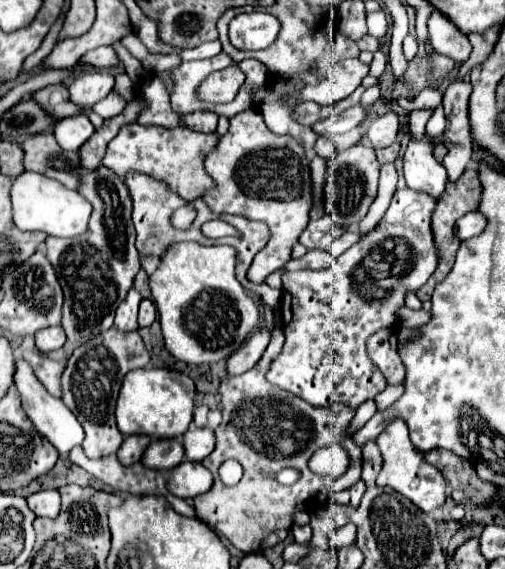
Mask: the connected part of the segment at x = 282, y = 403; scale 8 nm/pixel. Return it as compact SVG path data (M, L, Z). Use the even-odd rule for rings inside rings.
M274 329L270 345L250 371L238 377L226 375L220 381L218 393L222 397L222 423L214 431L216 449L202 461L202 465L214 475L214 485L208 493L194 497L196 517L228 537L228 541L244 553L264 551L282 543L292 529L292 513L298 503L308 501L326 487L324 477L312 473L308 467L308 459L314 451L332 443L344 443L350 459L348 471L344 473L344 489L360 479L362 469L362 451L354 445L352 437L344 435L354 417L354 409L346 409L346 405L314 407L266 381L264 375L274 357L282 351L282 345L284 333L282 329ZM226 459L236 459L244 467L244 475L234 487L226 487L218 477L218 467ZM284 467L300 469L302 477L298 483L286 487L274 479L274 473Z

